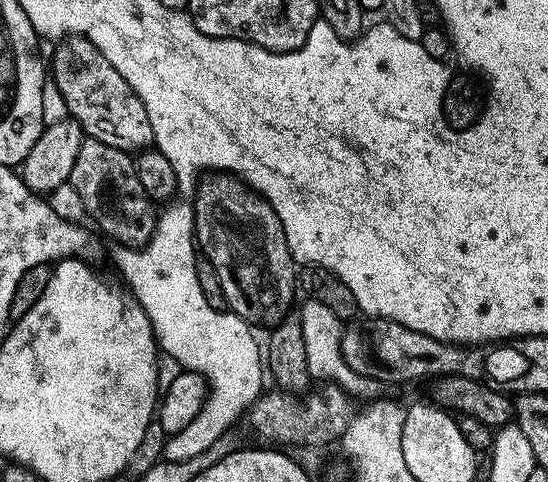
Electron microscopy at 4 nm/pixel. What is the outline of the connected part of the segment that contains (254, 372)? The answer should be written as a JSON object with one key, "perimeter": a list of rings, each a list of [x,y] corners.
{"perimeter":[[[172,201],[167,211],[160,213],[155,219],[155,231],[146,246],[142,248],[128,248],[122,244],[116,245],[115,262],[123,273],[122,281],[129,287],[130,293],[145,308],[155,330],[155,341],[159,348],[167,353],[184,369],[197,372],[207,381],[208,392],[201,412],[188,427],[170,435],[163,444],[163,457],[166,462],[188,462],[194,456],[200,455],[205,449],[224,437],[227,431],[243,413],[250,409],[252,403],[264,391],[263,374],[265,378],[265,364],[263,350],[252,330],[252,325],[231,311],[215,307],[208,302],[208,298],[201,288],[195,275],[197,261],[197,243],[195,240],[195,207],[190,201]]]}

